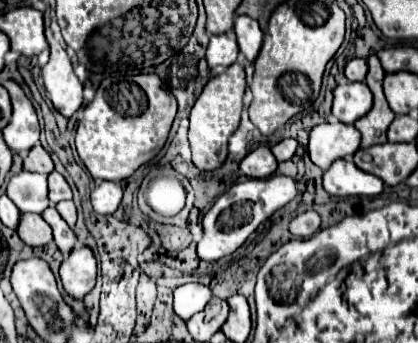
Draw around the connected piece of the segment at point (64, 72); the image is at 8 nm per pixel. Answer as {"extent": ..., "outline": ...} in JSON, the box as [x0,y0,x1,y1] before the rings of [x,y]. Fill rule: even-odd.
{"extent":[42,31,82,119],"outline":[[[50,31],[46,39],[50,45],[50,59],[42,67],[44,87],[46,87],[48,99],[52,101],[54,109],[62,113],[66,119],[70,119],[82,105],[82,83],[78,81],[66,51],[52,37]]]}

